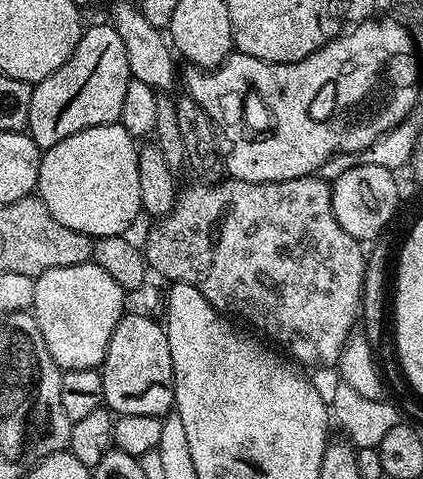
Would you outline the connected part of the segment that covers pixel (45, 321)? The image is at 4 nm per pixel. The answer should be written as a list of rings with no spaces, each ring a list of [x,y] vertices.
[[[94,261],[49,269],[34,276],[34,280],[33,314],[41,329],[41,337],[45,337],[45,349],[49,349],[49,357],[53,357],[63,371],[102,368],[103,358],[109,349],[109,337],[113,337],[113,329],[117,329],[125,314],[123,287],[117,285],[117,281],[113,281],[113,277],[109,277],[109,273],[105,273],[105,269],[101,269]]]

